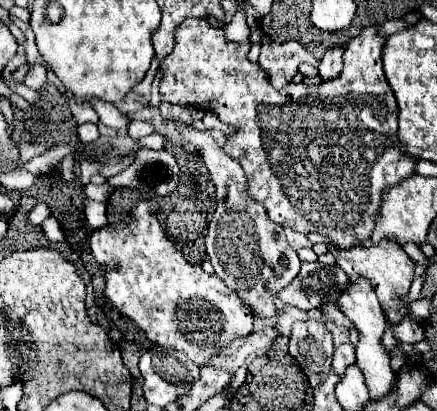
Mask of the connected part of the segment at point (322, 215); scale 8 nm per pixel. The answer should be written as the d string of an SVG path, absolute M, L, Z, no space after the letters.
M186 18L178 26L178 32L176 32L176 38L174 40L176 40L174 52L168 54L166 60L160 64L162 74L164 74L162 80L160 80L160 96L162 96L162 100L166 100L170 104L178 104L178 106L196 106L196 108L202 108L202 110L212 110L212 112L216 112L216 116L220 118L220 122L238 126L238 134L234 138L226 140L224 152L242 164L242 168L244 168L244 172L248 176L248 182L250 182L250 196L254 196L254 200L258 200L258 202L264 204L270 220L276 222L276 224L288 226L288 228L292 228L296 232L302 232L302 234L310 234L310 232L326 234L326 236L332 238L334 246L338 246L338 248L360 246L364 240L368 240L370 234L372 234L372 230L374 230L374 216L378 214L382 192L388 186L394 186L400 180L404 180L410 174L414 174L414 164L416 164L416 158L404 154L400 150L400 146L398 146L398 138L396 138L398 106L396 106L396 98L392 94L392 88L390 88L390 84L388 84L386 76L384 76L384 68L382 68L382 48L384 48L386 36L380 34L378 26L370 24L356 38L350 40L350 44L344 50L344 68L342 68L340 76L336 76L336 78L332 78L332 80L328 80L324 84L316 84L316 86L308 86L308 84L302 84L302 82L300 84L288 84L282 90L276 90L268 82L268 76L264 74L264 70L258 64L252 64L250 60L246 60L248 48L240 48L240 44L226 42L224 32L220 28L218 30L210 28L210 24L206 20Z

